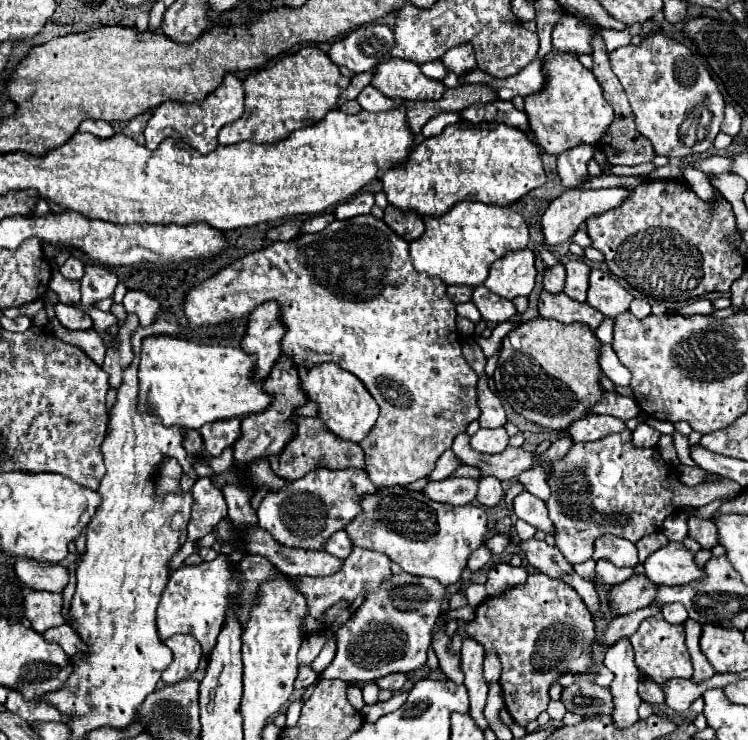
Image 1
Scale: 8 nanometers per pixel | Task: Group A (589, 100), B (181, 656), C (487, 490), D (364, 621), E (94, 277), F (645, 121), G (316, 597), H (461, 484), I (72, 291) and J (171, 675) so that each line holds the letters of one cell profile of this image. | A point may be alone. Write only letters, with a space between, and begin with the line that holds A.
A
B J
C
D
E
F
G
H
I

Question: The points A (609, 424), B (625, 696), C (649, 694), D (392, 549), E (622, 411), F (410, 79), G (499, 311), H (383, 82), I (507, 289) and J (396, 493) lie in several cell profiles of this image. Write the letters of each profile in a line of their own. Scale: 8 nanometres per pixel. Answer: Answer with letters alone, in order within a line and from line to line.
A
B
C
D J
E
F H
G
I

